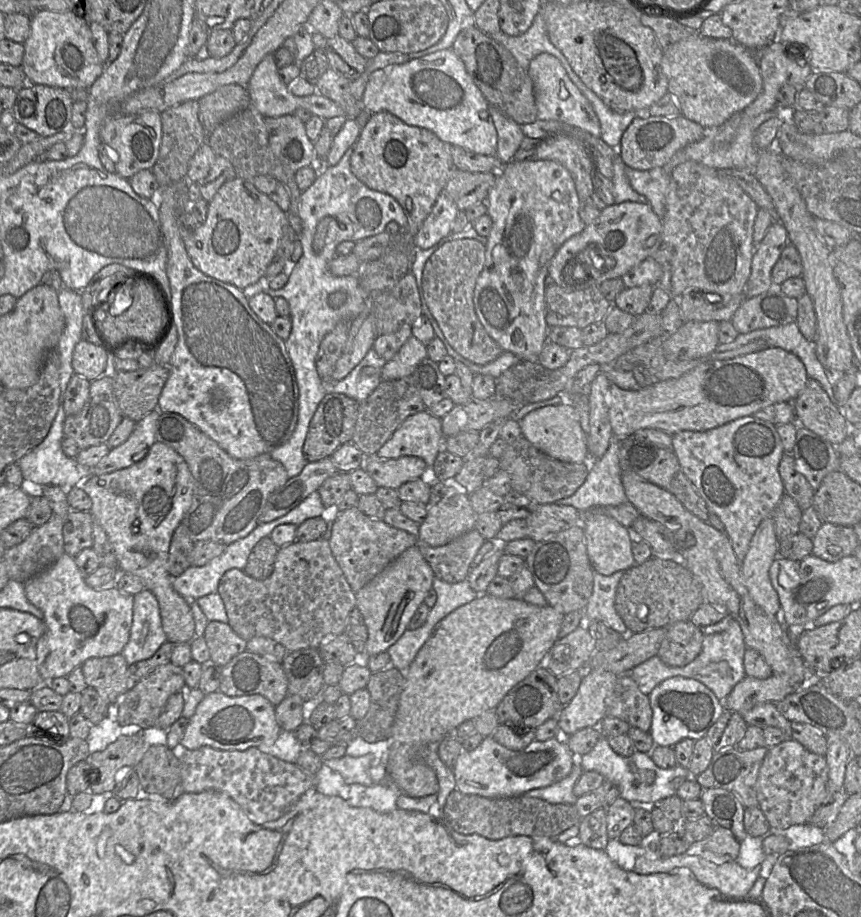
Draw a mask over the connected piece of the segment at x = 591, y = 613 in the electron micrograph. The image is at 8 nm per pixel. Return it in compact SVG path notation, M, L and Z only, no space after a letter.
M594 570L594 587L592 595L585 606L585 622L596 620L602 621L602 618L608 615L608 609L614 606L615 596L614 586L620 582L625 571L618 571L610 576L604 576Z

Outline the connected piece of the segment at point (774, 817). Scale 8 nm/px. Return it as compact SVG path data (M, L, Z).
M788 739L769 748L758 772L756 793L758 806L771 827L785 831L791 826L808 823L814 812L826 802L829 796L828 765L825 756L807 750L793 739Z

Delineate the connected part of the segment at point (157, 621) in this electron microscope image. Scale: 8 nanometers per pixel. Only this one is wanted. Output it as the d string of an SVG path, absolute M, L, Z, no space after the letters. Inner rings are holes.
M144 589L133 596L130 637L121 654L130 665L151 658L166 641L158 601Z

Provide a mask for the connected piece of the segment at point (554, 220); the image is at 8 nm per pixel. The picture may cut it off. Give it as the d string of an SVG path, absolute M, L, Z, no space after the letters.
M539 160L539 161L511 161L505 164L500 171L496 172L496 181L492 189L490 190L487 200L487 215L492 219L492 228L489 236L487 237L486 257L484 268L480 273L473 295L473 303L476 315L481 322L482 326L489 334L489 336L504 350L516 355L521 361L538 362L538 357L542 351L544 344L548 341L548 324L546 322L546 300L545 289L546 286L551 284L552 281L549 278L548 269L550 262L562 246L572 236L580 233L585 228L585 223L580 217L580 199L576 191L574 180L570 172L561 164L551 160Z

